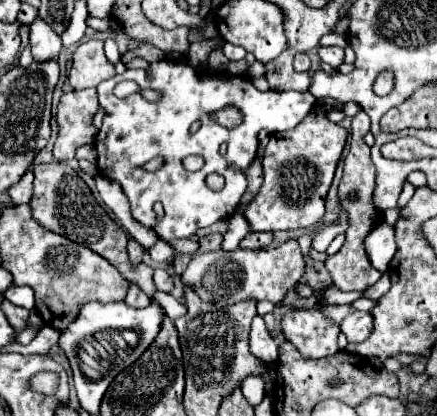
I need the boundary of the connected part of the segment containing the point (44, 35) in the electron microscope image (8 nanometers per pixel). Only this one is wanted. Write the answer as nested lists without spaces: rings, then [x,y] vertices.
[[[37,16],[29,26],[29,42],[35,60],[51,60],[59,56],[61,50],[61,36],[53,32],[53,28]]]

